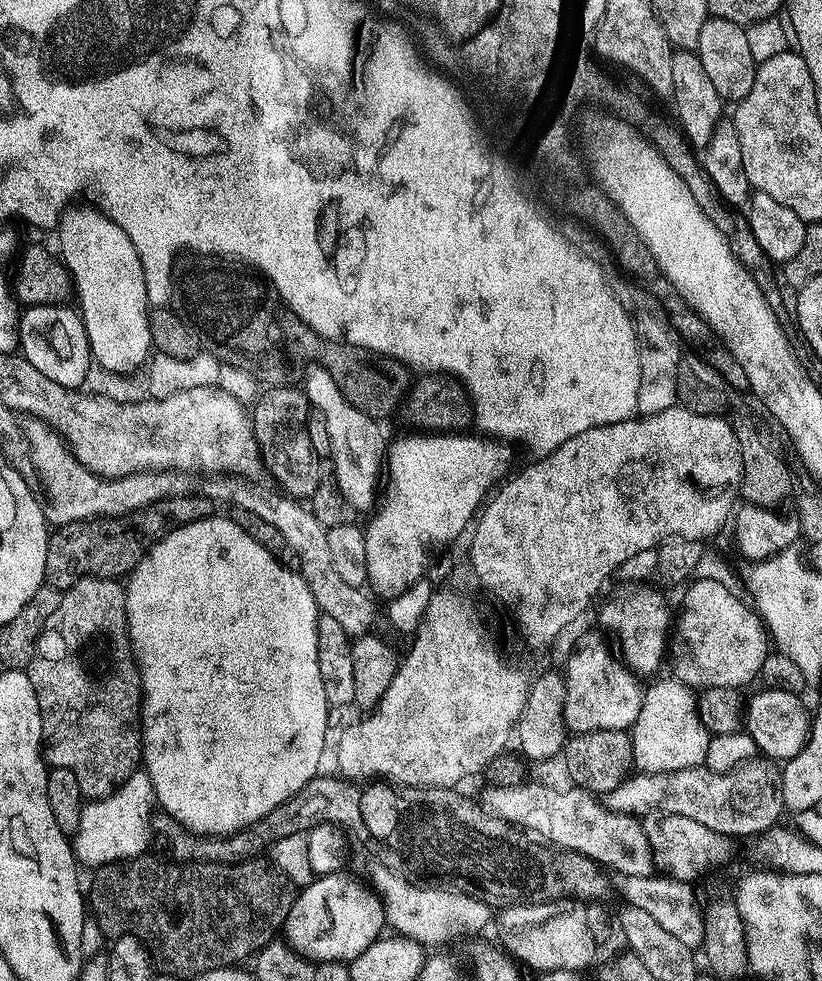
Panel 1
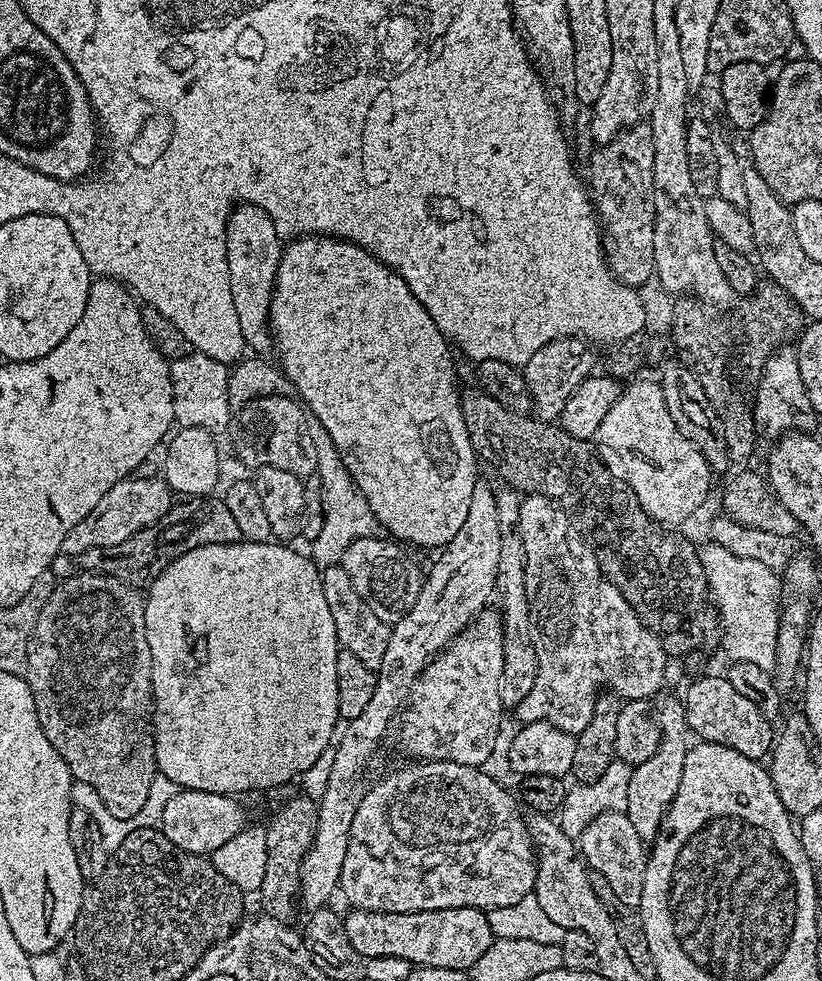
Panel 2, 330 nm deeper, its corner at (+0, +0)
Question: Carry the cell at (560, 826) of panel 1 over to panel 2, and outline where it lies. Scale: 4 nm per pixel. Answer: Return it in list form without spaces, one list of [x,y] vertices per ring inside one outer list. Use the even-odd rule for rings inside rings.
[[[426,760],[408,762],[405,768],[389,774],[385,780],[369,787],[360,800],[358,810],[354,814],[354,822],[350,826],[350,838],[346,846],[346,862],[342,862],[339,891],[344,892],[346,899],[352,903],[353,909],[361,908],[367,912],[421,912],[422,910],[450,910],[451,908],[493,908],[511,906],[534,892],[536,887],[536,853],[530,835],[529,825],[520,817],[521,805],[517,797],[511,796],[496,780],[491,780],[484,773],[483,767],[463,768],[458,762],[449,760]]]

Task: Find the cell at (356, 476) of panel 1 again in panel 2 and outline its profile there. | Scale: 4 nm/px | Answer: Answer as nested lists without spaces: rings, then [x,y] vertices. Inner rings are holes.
[[[237,204],[226,222],[226,266],[228,267],[228,292],[238,314],[238,336],[245,340],[256,354],[264,354],[273,347],[272,333],[268,327],[268,311],[272,301],[272,287],[278,274],[282,238],[274,230],[274,222],[266,210],[253,204]]]

